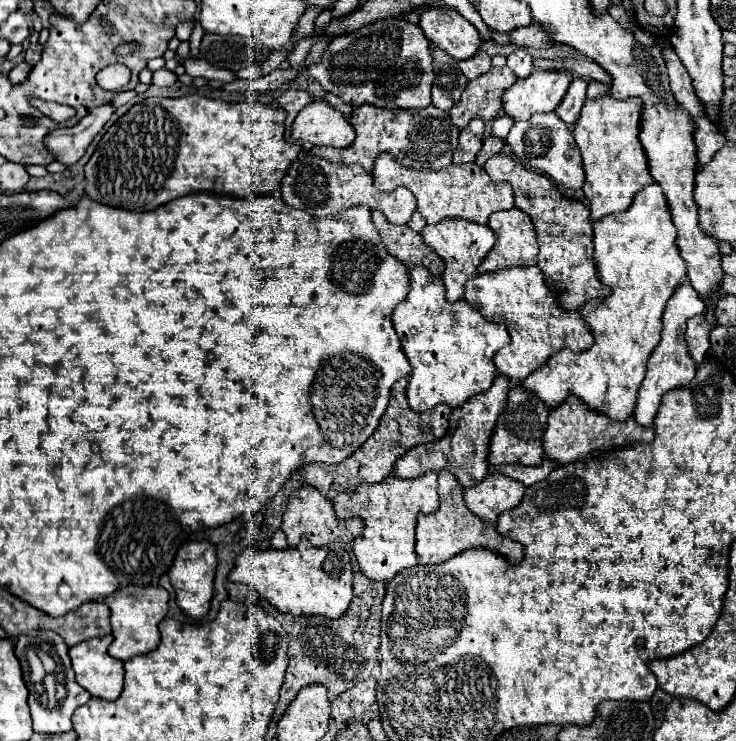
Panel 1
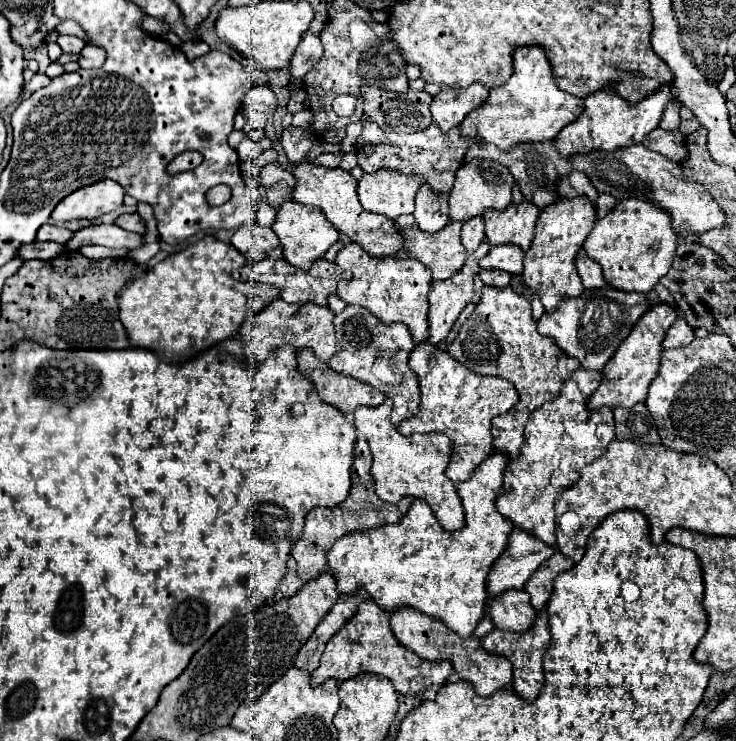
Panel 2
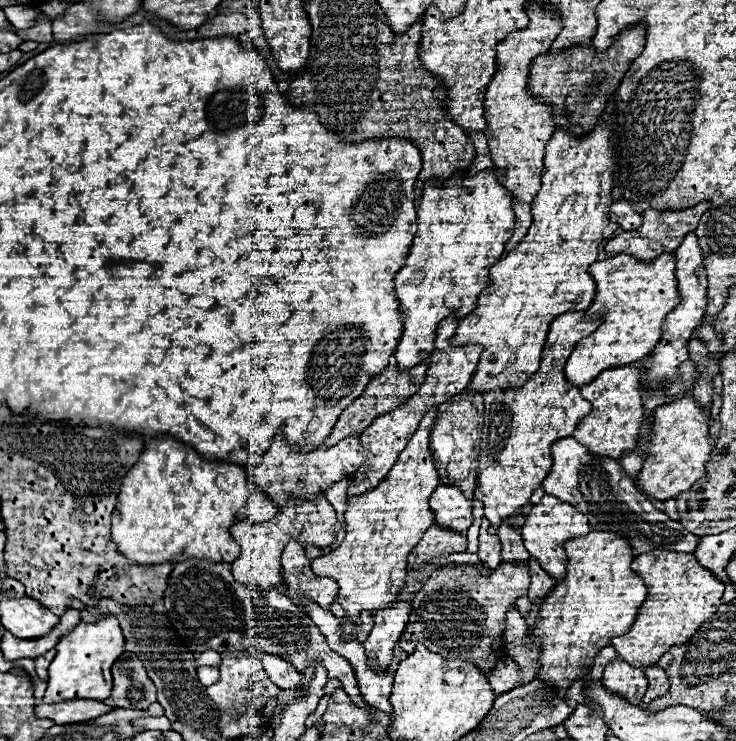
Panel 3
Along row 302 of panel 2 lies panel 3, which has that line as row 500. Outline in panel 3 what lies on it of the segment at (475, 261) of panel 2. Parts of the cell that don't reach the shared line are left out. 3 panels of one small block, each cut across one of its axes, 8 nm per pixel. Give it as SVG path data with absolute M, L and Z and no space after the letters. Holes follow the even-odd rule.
M438 486L430 496L430 508L436 514L436 524L442 528L466 534L472 524L472 506L456 486Z

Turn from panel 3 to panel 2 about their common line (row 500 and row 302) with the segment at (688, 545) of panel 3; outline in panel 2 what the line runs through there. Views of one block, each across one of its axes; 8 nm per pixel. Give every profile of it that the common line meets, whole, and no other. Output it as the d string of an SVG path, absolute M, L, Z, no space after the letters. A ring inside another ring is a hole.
M608 288L608 302L600 302L602 298L594 298L590 292L592 290L586 290L580 298L568 298L568 302L564 302L556 314L544 314L538 322L538 332L552 338L564 354L576 358L580 368L600 372L618 346L628 338L634 324L650 308L650 300L648 294Z

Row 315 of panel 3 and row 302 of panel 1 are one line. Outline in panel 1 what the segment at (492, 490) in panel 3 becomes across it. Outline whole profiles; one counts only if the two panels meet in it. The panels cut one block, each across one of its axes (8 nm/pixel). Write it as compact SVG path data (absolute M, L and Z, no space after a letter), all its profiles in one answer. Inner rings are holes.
M508 154L492 156L486 162L484 170L494 182L506 180L514 188L514 206L532 218L540 246L538 268L544 272L548 286L554 286L554 290L562 292L560 296L562 306L574 310L580 308L590 298L606 298L610 290L598 278L596 264L592 260L594 244L592 244L590 210L580 200L566 198L548 176L524 168Z

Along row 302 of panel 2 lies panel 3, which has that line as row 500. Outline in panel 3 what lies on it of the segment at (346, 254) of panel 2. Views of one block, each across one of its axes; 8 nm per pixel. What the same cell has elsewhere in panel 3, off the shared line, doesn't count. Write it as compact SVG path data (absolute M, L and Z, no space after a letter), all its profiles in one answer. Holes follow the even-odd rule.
M436 408L424 414L416 434L390 468L388 476L368 494L348 498L346 518L346 538L330 554L320 556L312 564L316 576L332 578L338 586L338 602L352 624L360 624L360 614L366 610L376 614L398 602L408 576L408 554L422 540L424 532L434 524L428 500L438 488L438 472L430 458L428 442L430 428L436 420Z

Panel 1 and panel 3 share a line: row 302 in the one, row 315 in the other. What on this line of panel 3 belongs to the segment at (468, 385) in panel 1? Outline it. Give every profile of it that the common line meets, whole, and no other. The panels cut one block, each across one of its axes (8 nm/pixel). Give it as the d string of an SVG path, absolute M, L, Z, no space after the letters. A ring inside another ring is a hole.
M494 168L484 170L476 176L456 174L442 184L436 184L434 178L426 182L418 210L418 232L410 248L410 254L406 256L404 266L398 270L394 278L396 296L400 302L400 318L402 318L402 338L394 352L394 360L400 370L410 370L414 364L428 360L434 348L436 326L446 316L462 320L474 312L478 296L482 294L484 288L492 284L490 268L502 258L506 242L512 238L514 232L514 220L516 216L512 212L510 192L498 182Z

